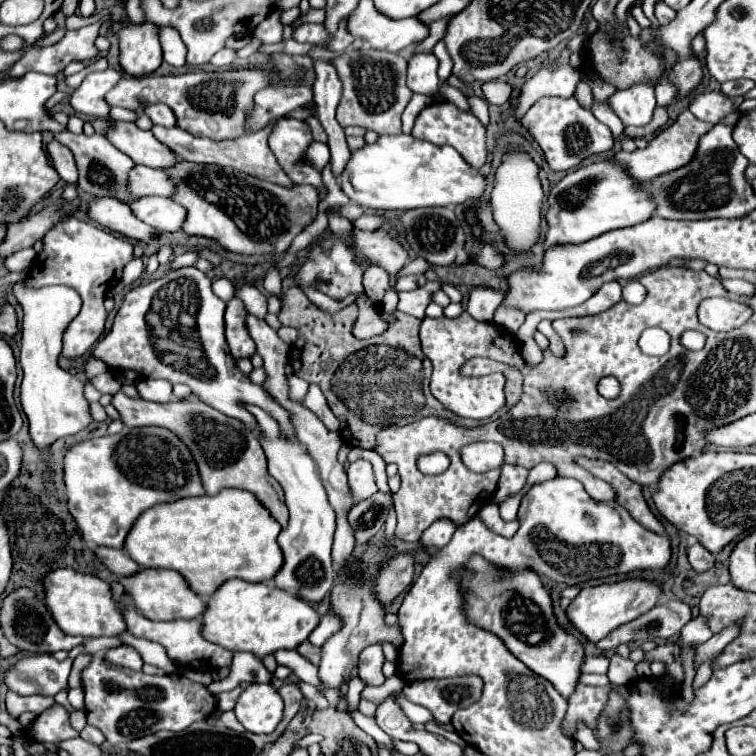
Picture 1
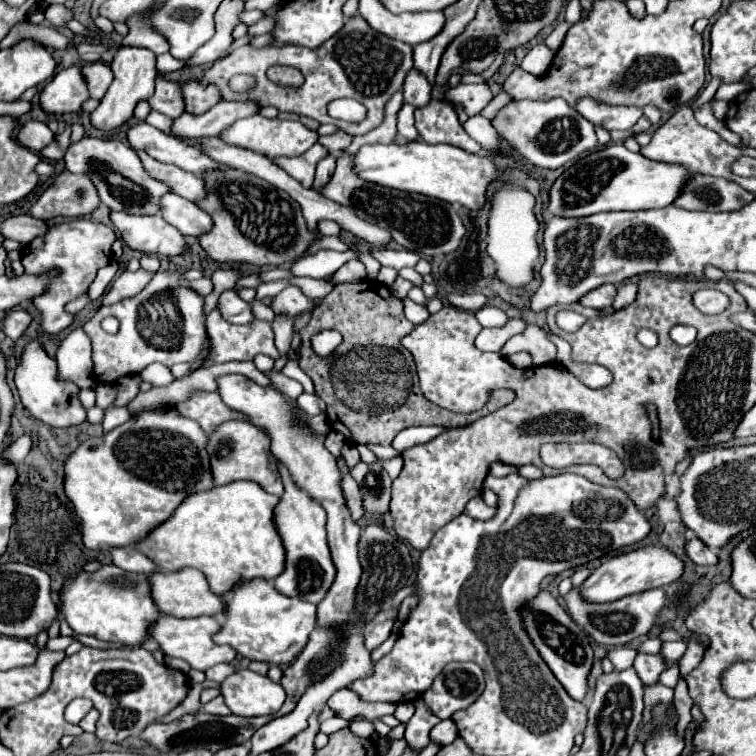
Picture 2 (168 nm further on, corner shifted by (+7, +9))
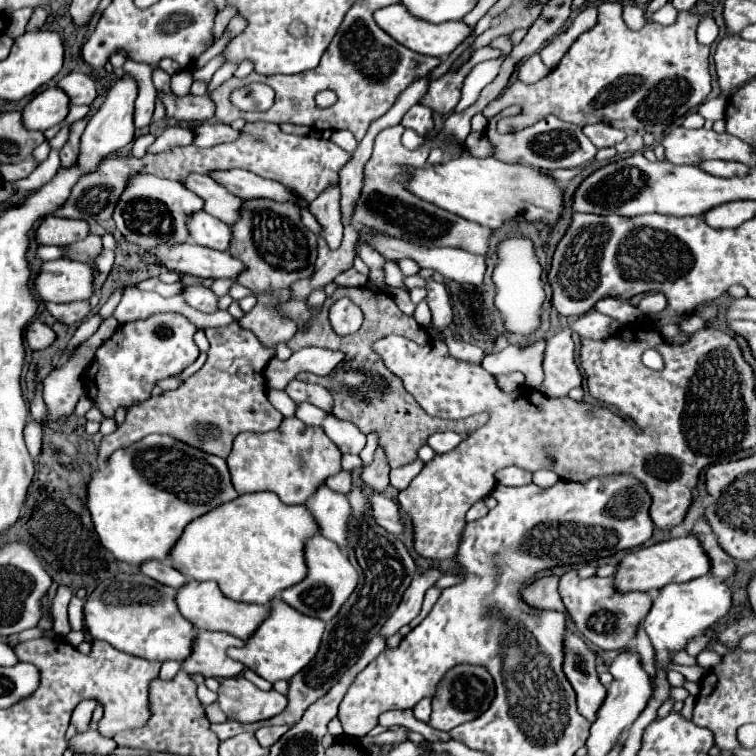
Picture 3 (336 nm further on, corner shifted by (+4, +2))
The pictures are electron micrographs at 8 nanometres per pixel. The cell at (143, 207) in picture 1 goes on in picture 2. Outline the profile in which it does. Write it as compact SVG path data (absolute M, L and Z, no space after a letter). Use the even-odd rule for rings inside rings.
M168 192L160 198L160 216L184 236L200 236L212 228L212 218L208 214L196 208L194 202L188 202L174 192Z

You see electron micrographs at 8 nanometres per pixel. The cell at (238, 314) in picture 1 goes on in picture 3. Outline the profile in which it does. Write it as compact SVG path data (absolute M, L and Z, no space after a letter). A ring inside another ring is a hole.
M237 321L225 327L205 329L205 335L209 339L207 363L177 391L167 391L165 395L151 397L139 407L131 407L125 423L115 433L103 437L99 445L99 463L107 463L117 449L129 447L151 433L169 435L181 443L225 459L229 457L233 439L239 433L263 433L281 425L283 415L269 403L263 377L263 371L275 351L263 347L259 339L251 331L243 329Z

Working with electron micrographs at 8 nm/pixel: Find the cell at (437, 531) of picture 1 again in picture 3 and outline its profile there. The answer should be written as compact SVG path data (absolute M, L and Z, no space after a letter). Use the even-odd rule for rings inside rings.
M355 487L347 497L351 503L351 519L347 527L347 553L349 553L351 563L359 571L359 585L355 589L355 595L351 595L343 611L339 611L339 615L327 623L325 633L323 633L323 643L319 647L317 657L311 661L311 665L307 665L303 671L299 671L299 675L295 675L289 681L289 693L287 693L289 703L285 711L279 713L277 717L271 717L267 721L259 721L253 725L235 723L233 719L213 725L213 731L217 733L221 741L235 737L237 733L243 733L243 731L257 731L267 725L291 727L293 723L297 723L301 715L305 713L305 709L317 699L321 699L333 687L333 683L345 673L345 669L349 669L359 659L369 637L375 635L383 627L383 623L391 617L391 613L401 603L401 597L417 571L411 553L395 535L391 535L389 531L385 531L383 527L375 523L375 519L371 517L371 505L369 505L369 495L365 487Z

